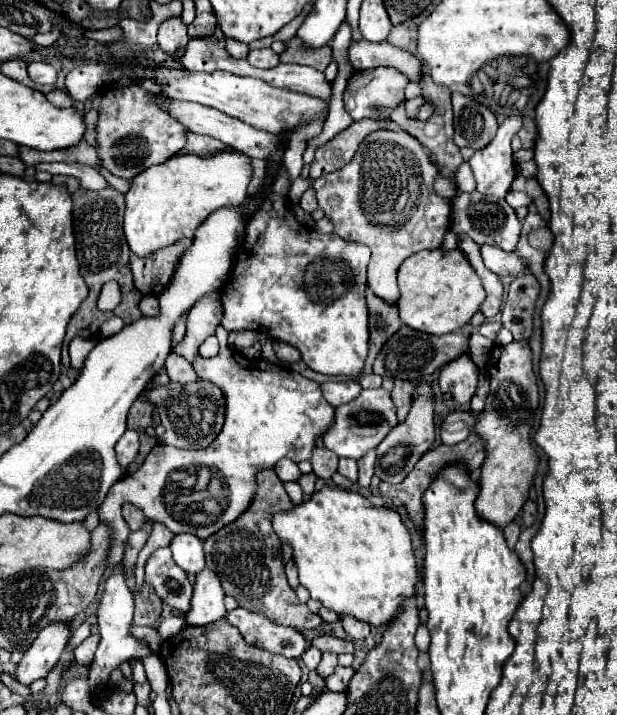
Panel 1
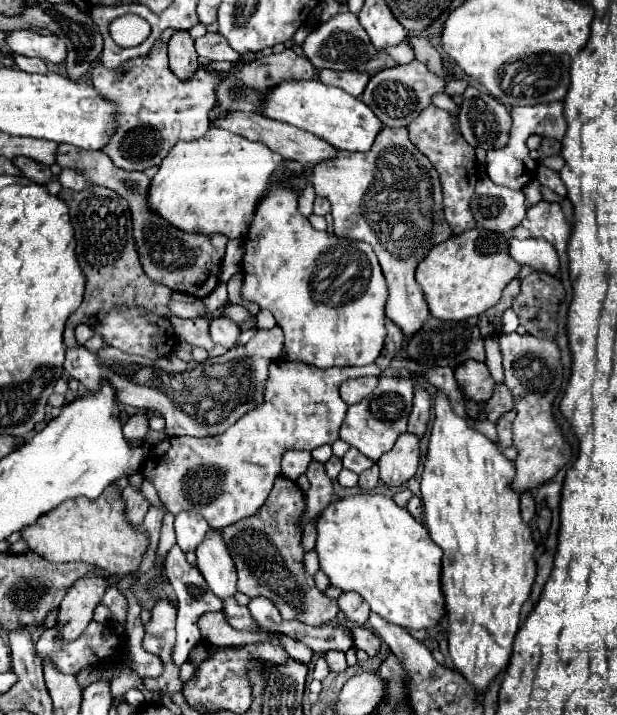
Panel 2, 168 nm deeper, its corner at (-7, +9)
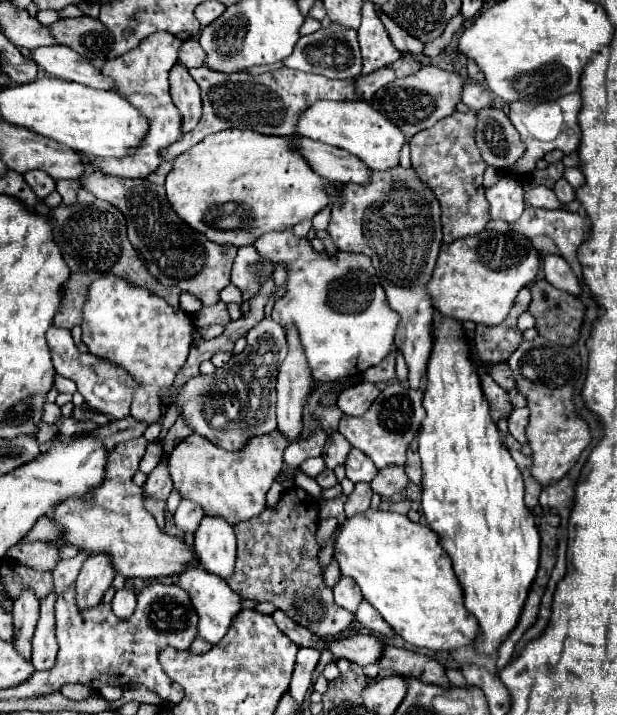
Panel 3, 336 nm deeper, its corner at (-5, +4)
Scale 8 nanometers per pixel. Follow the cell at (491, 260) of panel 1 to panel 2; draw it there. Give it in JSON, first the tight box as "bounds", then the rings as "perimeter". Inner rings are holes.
{"bounds":[509,240,559,276],"perimeter":[[[509,240],[509,252],[521,266],[531,266],[533,270],[547,272],[551,276],[559,274],[559,256],[555,246],[551,246],[547,240]]]}

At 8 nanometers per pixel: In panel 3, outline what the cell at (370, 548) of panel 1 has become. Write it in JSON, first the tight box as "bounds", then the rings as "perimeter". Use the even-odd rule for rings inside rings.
{"bounds":[333,509,479,651],"perimeter":[[[367,509],[365,513],[347,517],[337,527],[333,559],[339,563],[341,577],[351,577],[359,585],[363,597],[407,643],[433,651],[449,651],[461,645],[473,645],[473,639],[479,633],[479,625],[473,615],[465,611],[461,585],[451,569],[451,559],[439,547],[437,535],[429,527],[413,523],[407,515],[383,509]]]}

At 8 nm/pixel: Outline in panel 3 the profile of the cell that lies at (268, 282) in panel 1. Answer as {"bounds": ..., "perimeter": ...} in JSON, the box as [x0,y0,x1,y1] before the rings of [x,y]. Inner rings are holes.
{"bounds":[253,229,399,381],"perimeter":[[[291,229],[273,231],[261,235],[253,247],[261,257],[273,261],[273,265],[285,265],[287,281],[285,281],[285,295],[273,307],[273,321],[283,327],[295,325],[299,331],[299,339],[315,381],[337,381],[339,377],[355,377],[361,375],[365,369],[381,363],[381,359],[393,349],[393,335],[399,323],[399,315],[389,307],[385,299],[385,291],[381,289],[377,275],[369,257],[361,253],[319,253],[311,247],[307,237],[297,237]]]}

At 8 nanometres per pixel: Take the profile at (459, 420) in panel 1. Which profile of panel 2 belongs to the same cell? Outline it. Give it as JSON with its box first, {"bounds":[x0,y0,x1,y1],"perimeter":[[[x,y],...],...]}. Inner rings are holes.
{"bounds":[485,384,513,422],"perimeter":[[[497,384],[495,386],[495,396],[485,404],[485,416],[491,420],[491,422],[497,422],[499,416],[503,416],[505,412],[509,412],[513,408],[513,396],[511,396],[511,390],[503,384]]]}

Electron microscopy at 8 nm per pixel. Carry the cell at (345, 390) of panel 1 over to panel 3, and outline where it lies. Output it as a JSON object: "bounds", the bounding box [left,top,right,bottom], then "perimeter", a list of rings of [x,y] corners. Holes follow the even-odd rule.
{"bounds":[337,381,379,415],"perimeter":[[[367,381],[349,385],[347,389],[341,391],[339,399],[337,399],[337,407],[347,413],[347,415],[361,415],[369,409],[369,405],[373,403],[373,399],[379,395],[379,387]]]}

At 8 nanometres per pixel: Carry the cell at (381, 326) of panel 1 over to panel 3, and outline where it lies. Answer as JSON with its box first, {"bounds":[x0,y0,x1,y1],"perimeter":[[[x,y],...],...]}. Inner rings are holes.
{"bounds":[363,351,395,383],"perimeter":[[[391,351],[389,357],[381,361],[381,365],[375,365],[363,373],[363,381],[371,381],[371,383],[385,383],[393,377],[395,377],[395,351]]]}

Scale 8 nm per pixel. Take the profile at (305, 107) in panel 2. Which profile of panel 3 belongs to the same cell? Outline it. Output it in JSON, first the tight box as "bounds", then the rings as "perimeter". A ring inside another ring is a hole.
{"bounds":[297,99,405,169],"perimeter":[[[321,99],[303,109],[297,121],[297,133],[339,149],[345,149],[365,161],[369,169],[389,169],[399,163],[399,151],[405,143],[405,135],[389,119],[379,115],[365,101],[329,101]]]}

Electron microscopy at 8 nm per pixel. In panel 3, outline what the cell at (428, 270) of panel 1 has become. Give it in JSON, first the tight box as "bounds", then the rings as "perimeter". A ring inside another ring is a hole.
{"bounds":[425,229,539,325],"perimeter":[[[483,229],[479,235],[453,241],[439,253],[425,291],[429,291],[433,307],[443,317],[499,325],[507,317],[519,289],[535,279],[537,269],[539,253],[531,247],[527,237],[515,231],[499,233],[495,229]]]}

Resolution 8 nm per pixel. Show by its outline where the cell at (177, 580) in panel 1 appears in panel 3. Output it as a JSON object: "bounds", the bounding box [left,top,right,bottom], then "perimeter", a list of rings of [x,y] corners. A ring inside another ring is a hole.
{"bounds":[175,565,241,645],"perimeter":[[[185,565],[185,569],[181,573],[175,575],[175,583],[187,591],[193,607],[197,609],[197,617],[199,617],[199,625],[197,625],[197,637],[201,637],[203,641],[209,641],[211,645],[219,643],[223,639],[223,635],[227,633],[229,625],[231,625],[231,619],[237,615],[237,611],[241,609],[239,607],[239,601],[241,597],[231,591],[231,587],[219,579],[217,575],[211,575],[207,573],[205,569],[201,569],[199,565],[193,567],[193,565]]]}

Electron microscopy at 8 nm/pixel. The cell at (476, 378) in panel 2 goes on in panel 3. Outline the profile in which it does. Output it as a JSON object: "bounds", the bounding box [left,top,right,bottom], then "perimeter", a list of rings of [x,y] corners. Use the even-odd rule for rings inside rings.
{"bounds":[479,373,511,421],"perimeter":[[[481,373],[479,375],[481,379],[481,387],[483,387],[483,395],[489,403],[489,409],[491,409],[491,417],[495,421],[501,419],[503,411],[509,411],[511,413],[511,403],[509,403],[509,395],[505,393],[505,389],[501,389],[487,373]]]}

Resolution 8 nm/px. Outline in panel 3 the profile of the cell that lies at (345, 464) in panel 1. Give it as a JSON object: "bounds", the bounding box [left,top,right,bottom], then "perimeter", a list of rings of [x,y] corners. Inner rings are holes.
{"bounds":[345,449,377,483],"perimeter":[[[351,449],[345,461],[345,471],[347,477],[357,483],[357,481],[371,481],[377,475],[377,467],[373,465],[373,461],[361,453],[359,449]]]}

